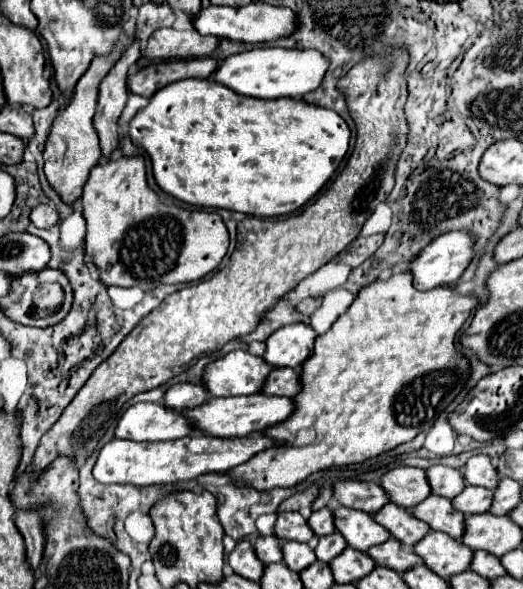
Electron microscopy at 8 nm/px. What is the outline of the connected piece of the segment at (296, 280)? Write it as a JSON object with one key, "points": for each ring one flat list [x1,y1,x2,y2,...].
{"points":[[399,51,387,59,359,61,339,81,339,91,345,93,357,125,357,141,347,167,301,215,279,221,245,217,237,225,237,247,229,265,207,281,167,295,167,299,123,339,115,355,93,371,91,379,67,405,59,421,43,435,31,471,47,469,57,457,69,457,73,461,91,457,99,439,107,433,109,425,119,419,123,405,133,395,167,383,187,371,193,359,215,353,227,341,255,331,277,301,339,255,359,235,367,217,391,193,395,167,407,143,409,127,403,113,407,101,407,57,409,55]]}

